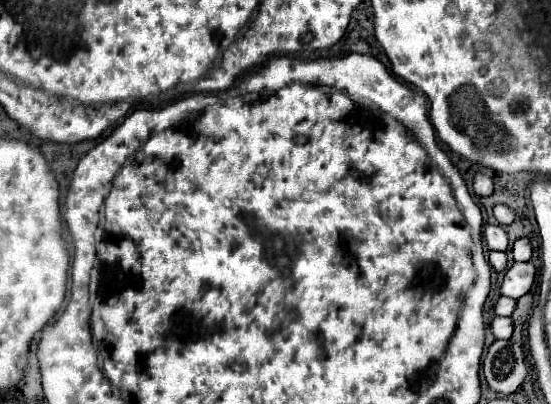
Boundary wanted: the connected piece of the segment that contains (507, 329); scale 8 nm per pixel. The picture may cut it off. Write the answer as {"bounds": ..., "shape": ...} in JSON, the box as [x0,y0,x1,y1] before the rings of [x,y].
{"bounds":[491,318,513,340],"shape":[[[495,318],[491,324],[491,332],[499,340],[509,340],[513,334],[513,320],[511,318]]]}

